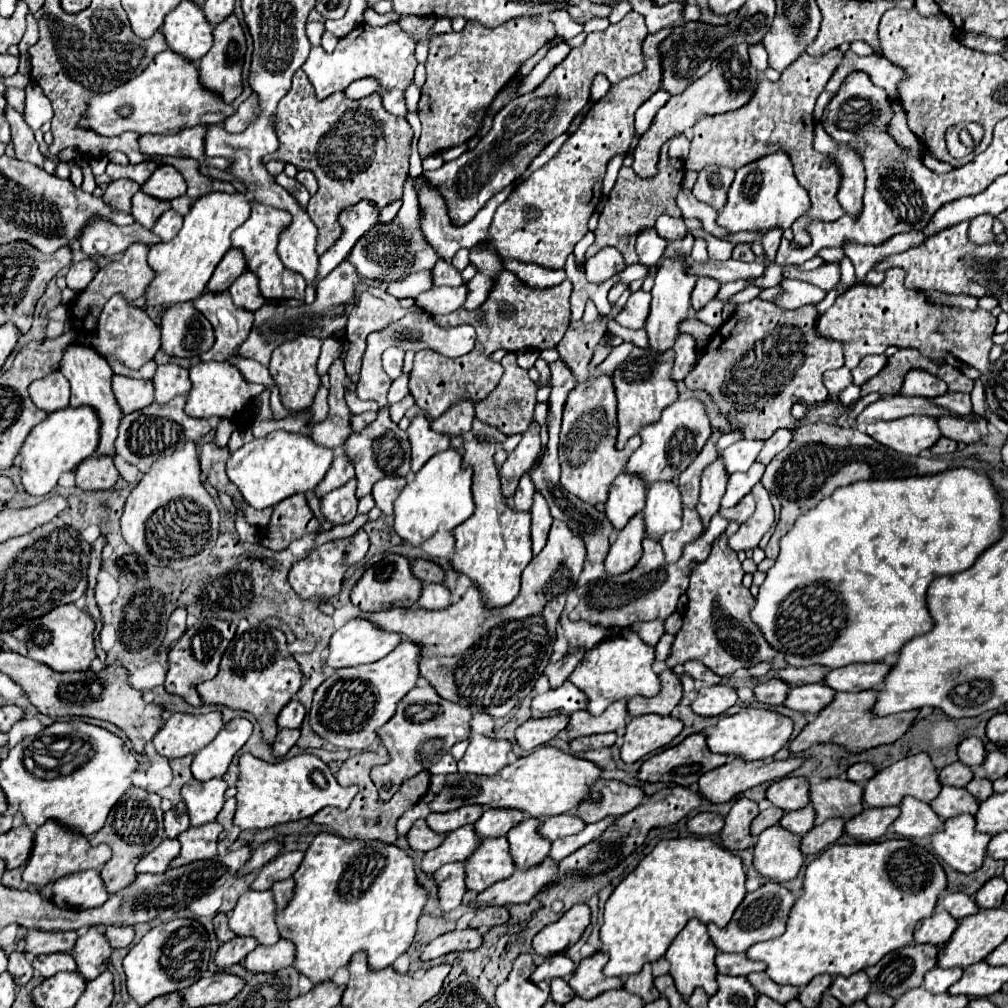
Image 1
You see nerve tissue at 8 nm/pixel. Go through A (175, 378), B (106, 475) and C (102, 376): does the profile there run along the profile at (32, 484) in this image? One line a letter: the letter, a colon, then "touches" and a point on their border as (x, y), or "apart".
A: apart
B: touches (82, 461)
C: touches (98, 421)

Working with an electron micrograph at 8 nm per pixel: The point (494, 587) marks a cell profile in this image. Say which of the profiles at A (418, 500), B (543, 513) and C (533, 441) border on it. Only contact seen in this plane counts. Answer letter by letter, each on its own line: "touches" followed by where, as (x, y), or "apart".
A: touches (471, 491)
B: touches (530, 534)
C: touches (500, 485)

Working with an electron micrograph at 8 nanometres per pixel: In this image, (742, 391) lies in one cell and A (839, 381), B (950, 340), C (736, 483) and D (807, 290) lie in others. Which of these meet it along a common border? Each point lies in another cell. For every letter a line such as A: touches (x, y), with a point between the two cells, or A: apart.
A: touches (822, 375)
B: touches (842, 348)
C: apart
D: touches (791, 309)

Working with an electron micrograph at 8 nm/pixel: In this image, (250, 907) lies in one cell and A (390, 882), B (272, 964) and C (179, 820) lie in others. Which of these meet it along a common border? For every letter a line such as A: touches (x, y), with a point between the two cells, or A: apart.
A: touches (276, 925)
B: touches (269, 945)
C: apart

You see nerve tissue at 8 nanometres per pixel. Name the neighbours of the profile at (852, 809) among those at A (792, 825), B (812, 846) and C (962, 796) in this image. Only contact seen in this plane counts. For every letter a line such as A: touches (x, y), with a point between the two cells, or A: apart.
A: touches (814, 812)
B: touches (830, 819)
C: apart

